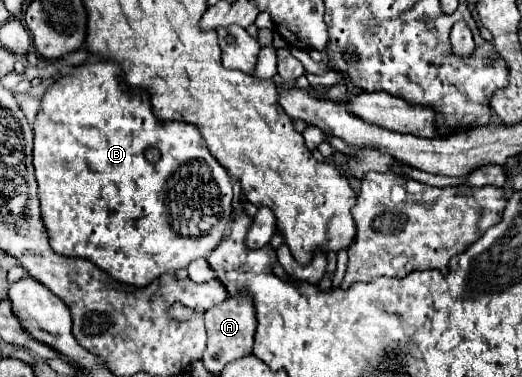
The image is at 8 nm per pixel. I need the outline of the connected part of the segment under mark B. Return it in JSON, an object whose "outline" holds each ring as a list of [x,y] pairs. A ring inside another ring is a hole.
{"outline":[[[99,61],[99,63],[87,63],[79,65],[73,69],[71,75],[61,77],[55,81],[47,93],[43,95],[39,113],[33,123],[35,131],[35,145],[33,145],[33,167],[35,167],[35,177],[39,183],[39,201],[41,201],[41,217],[43,225],[47,229],[47,237],[51,241],[51,247],[67,257],[83,257],[95,263],[99,269],[109,273],[113,279],[125,283],[125,285],[135,285],[135,287],[145,287],[153,279],[157,279],[163,273],[175,273],[177,269],[185,269],[191,261],[207,257],[223,239],[225,229],[231,221],[231,199],[233,199],[233,189],[231,189],[231,177],[223,165],[211,155],[207,149],[199,129],[191,123],[163,123],[153,115],[151,111],[151,101],[149,93],[145,89],[131,89],[123,81],[119,81],[119,67],[113,61]],[[147,149],[159,149],[161,157],[159,161],[151,163],[145,157]]]}

